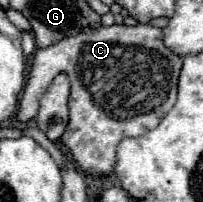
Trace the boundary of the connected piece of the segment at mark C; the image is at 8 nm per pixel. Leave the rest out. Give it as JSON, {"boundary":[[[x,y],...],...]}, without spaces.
{"boundary":[[[149,24],[137,26],[99,26],[99,28],[83,28],[77,36],[69,36],[49,48],[37,50],[31,62],[29,82],[25,86],[23,98],[19,102],[17,118],[27,122],[35,118],[39,110],[39,100],[53,78],[65,72],[71,78],[71,118],[67,124],[61,142],[69,148],[73,160],[83,172],[107,176],[115,166],[115,148],[127,136],[143,136],[147,130],[155,128],[163,116],[173,108],[177,98],[177,80],[181,72],[183,58],[169,52],[161,40],[161,28],[153,28]]]}

